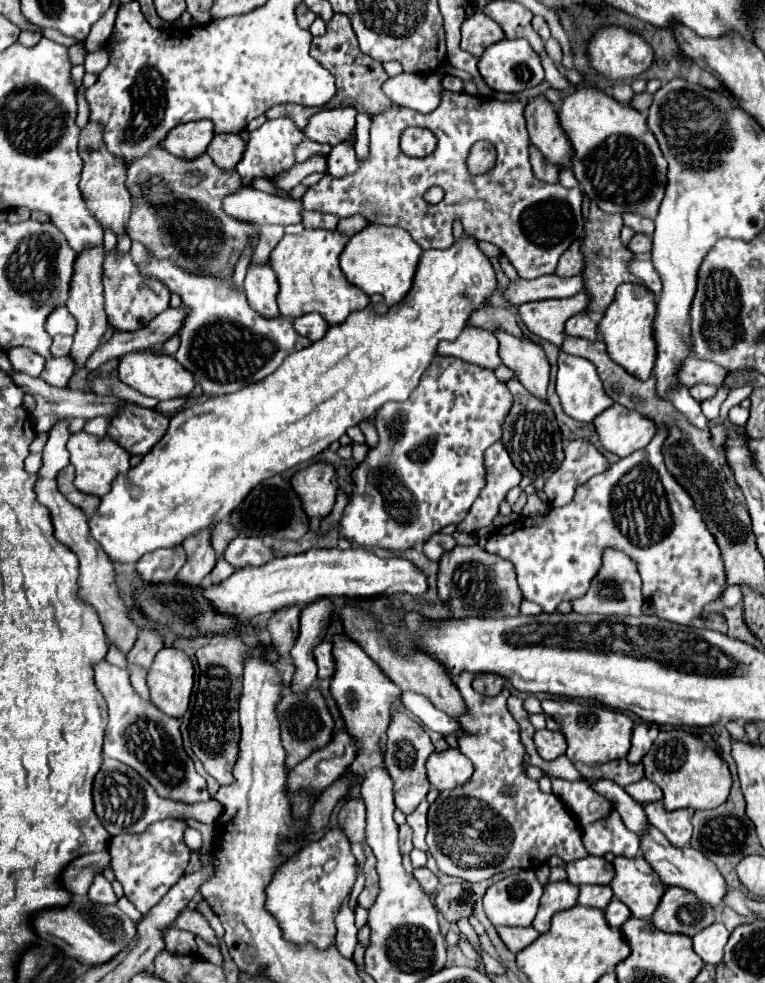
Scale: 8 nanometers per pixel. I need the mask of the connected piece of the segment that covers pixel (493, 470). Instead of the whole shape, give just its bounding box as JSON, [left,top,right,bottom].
[458,442,520,532]

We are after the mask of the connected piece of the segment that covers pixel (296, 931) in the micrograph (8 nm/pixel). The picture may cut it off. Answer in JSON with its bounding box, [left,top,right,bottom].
[266,828,356,948]

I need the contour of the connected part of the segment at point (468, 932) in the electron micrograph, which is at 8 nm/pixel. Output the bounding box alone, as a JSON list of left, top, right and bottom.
[458,918,480,950]

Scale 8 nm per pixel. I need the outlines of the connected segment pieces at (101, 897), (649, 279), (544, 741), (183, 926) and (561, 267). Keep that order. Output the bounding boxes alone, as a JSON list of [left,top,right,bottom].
[[88,872,118,904],[630,258,662,296],[534,730,568,760],[174,909,218,944],[554,242,582,278]]

